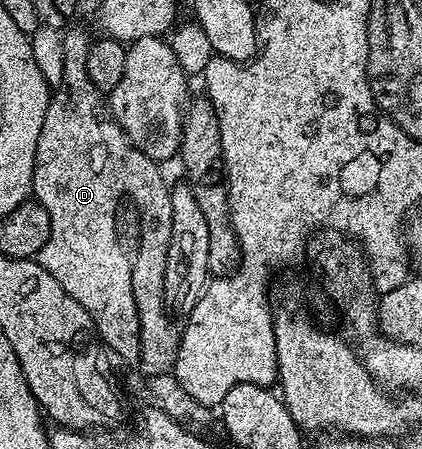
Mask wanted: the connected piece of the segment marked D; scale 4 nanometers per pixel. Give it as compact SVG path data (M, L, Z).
M68 26L62 32L64 69L59 83L51 91L51 100L45 109L45 121L41 124L41 137L37 137L37 153L35 154L31 189L34 202L40 203L45 209L45 213L49 213L49 241L45 241L45 245L40 249L37 262L56 279L57 285L61 285L61 289L65 289L65 293L69 293L69 297L73 297L73 301L77 301L77 305L81 305L81 309L85 309L85 313L89 313L98 338L104 344L107 342L132 367L132 372L138 373L140 376L165 374L174 368L177 349L181 342L180 332L177 327L175 331L174 325L171 324L172 316L167 310L167 304L163 302L165 257L169 253L169 237L173 233L171 187L163 180L163 175L159 172L160 164L132 145L127 134L121 129L121 125L111 118L108 108L105 106L104 96L93 85L93 81L89 81L89 72L86 69L86 53L93 42L92 36L87 36L79 27L70 27Z

